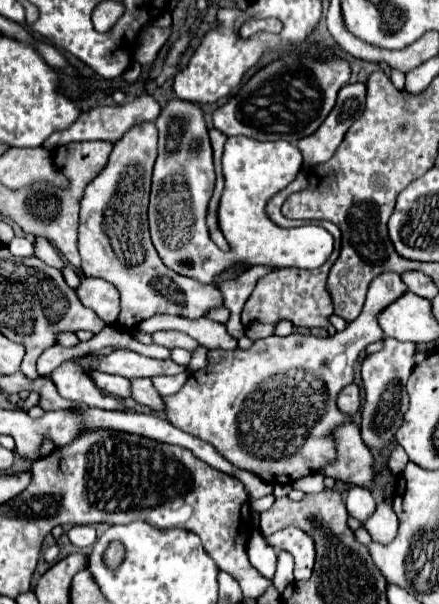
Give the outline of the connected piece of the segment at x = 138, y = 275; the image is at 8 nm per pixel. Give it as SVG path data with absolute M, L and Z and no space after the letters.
M142 122L132 126L116 144L110 154L106 168L86 186L86 200L82 200L80 208L80 256L82 256L82 272L88 278L102 278L112 282L120 294L120 314L118 322L122 328L130 330L140 322L148 320L154 314L174 314L190 320L204 318L212 308L220 308L224 304L222 292L216 284L200 284L194 278L186 278L182 274L174 274L174 270L166 268L164 262L158 258L158 252L152 246L150 232L148 232L148 196L150 196L150 178L152 166L156 160L156 144L158 144L158 130L154 122Z

